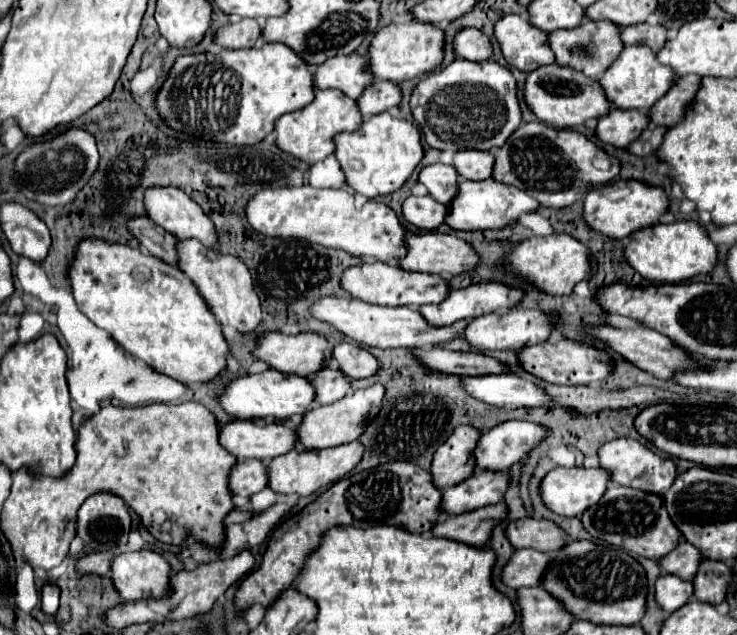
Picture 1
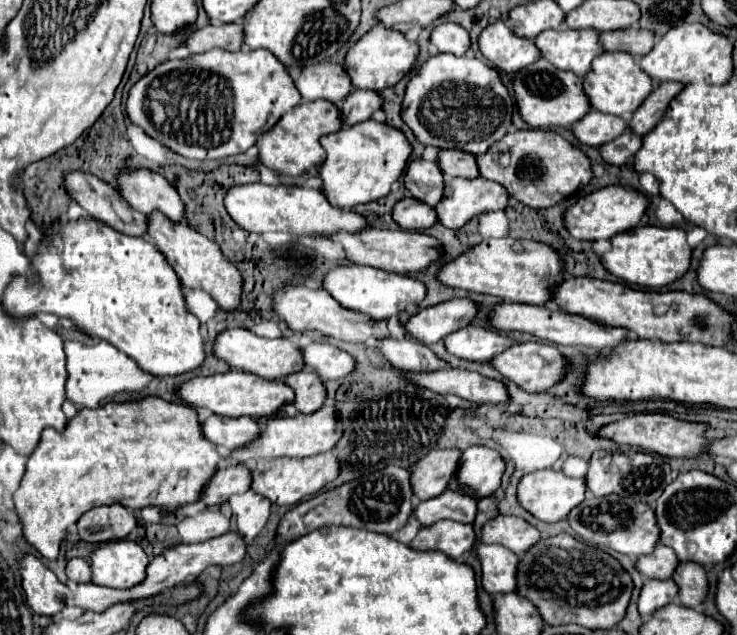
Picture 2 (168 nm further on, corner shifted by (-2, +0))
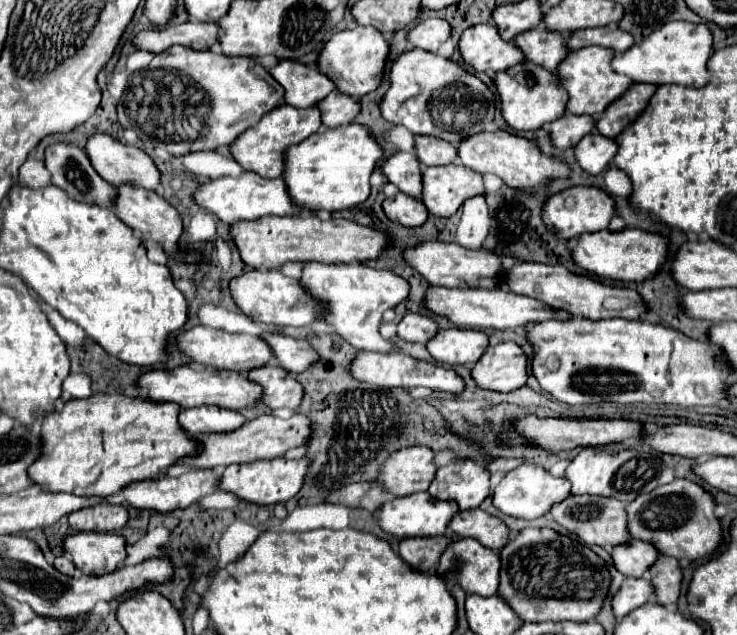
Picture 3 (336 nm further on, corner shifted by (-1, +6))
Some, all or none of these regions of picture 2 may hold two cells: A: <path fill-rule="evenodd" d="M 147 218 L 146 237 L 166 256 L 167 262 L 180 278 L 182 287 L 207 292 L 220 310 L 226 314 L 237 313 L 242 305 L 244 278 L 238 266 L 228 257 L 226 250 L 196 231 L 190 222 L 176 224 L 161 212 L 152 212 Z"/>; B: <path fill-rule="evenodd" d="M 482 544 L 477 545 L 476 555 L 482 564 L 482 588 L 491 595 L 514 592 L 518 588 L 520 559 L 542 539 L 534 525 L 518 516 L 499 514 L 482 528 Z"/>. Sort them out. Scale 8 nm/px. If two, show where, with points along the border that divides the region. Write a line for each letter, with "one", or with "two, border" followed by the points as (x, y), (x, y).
A: one
B: two, border (483, 543), (499, 543), (502, 546), (508, 547), (520, 557)

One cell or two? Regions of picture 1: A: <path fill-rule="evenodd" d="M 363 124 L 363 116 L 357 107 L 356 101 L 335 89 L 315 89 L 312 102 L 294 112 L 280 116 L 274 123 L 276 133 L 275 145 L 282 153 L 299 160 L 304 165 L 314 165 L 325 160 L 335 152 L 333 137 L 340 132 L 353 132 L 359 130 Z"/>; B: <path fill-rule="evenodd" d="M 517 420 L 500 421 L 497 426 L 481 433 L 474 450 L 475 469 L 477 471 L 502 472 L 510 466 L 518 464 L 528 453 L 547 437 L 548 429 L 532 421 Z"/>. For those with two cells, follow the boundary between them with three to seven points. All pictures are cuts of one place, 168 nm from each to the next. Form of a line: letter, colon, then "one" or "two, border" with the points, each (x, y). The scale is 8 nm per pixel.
A: one
B: one

